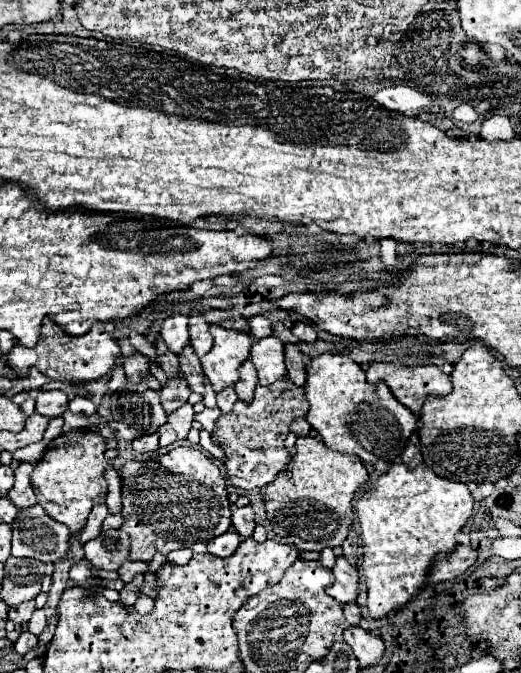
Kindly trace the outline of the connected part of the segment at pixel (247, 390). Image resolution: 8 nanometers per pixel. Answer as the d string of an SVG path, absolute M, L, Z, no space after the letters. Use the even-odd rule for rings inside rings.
M247 360L247 362L239 368L239 372L241 372L241 378L239 378L239 382L235 384L235 392L237 392L239 400L251 402L251 400L253 400L253 390L255 390L255 386L257 386L257 370L255 370L255 366Z

